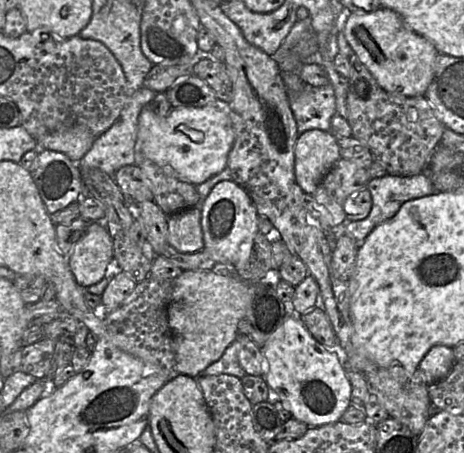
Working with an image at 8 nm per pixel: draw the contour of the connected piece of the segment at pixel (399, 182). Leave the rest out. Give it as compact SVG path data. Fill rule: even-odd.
M427 172L410 177L387 174L371 179L366 188L372 198L369 215L362 220L346 221L354 229L352 238L357 243L363 242L376 226L394 217L406 201L439 192Z

